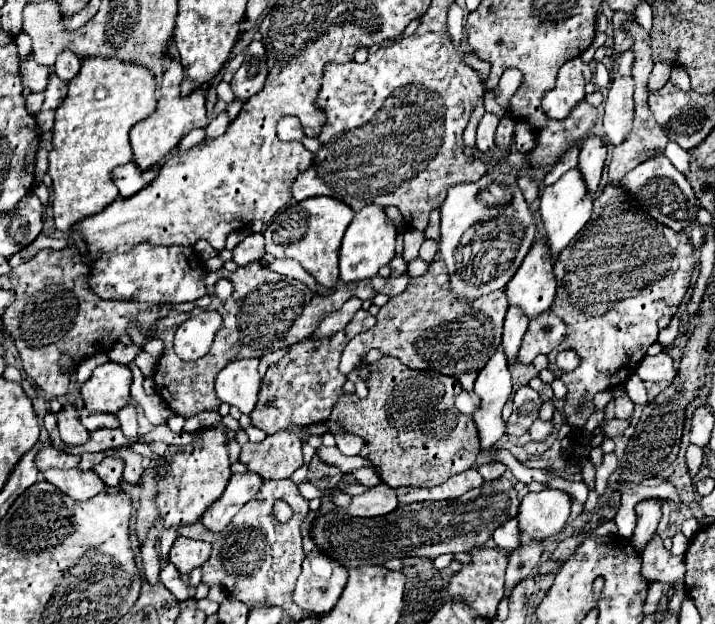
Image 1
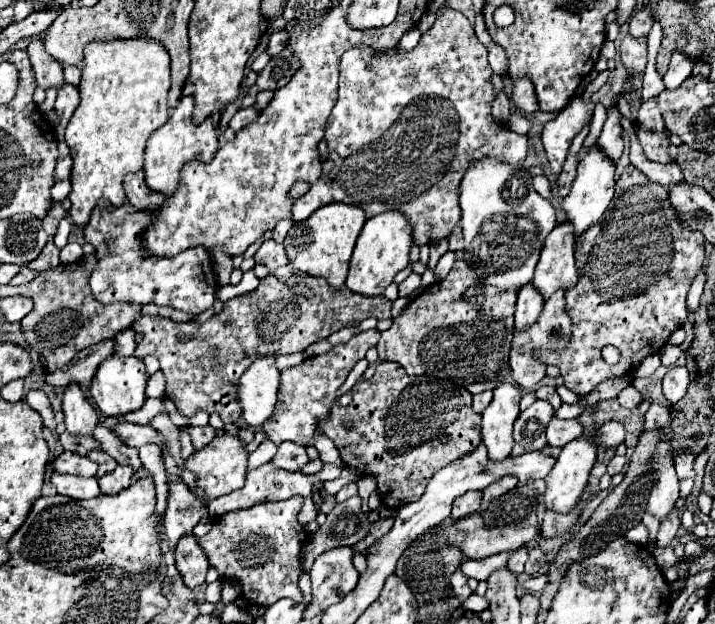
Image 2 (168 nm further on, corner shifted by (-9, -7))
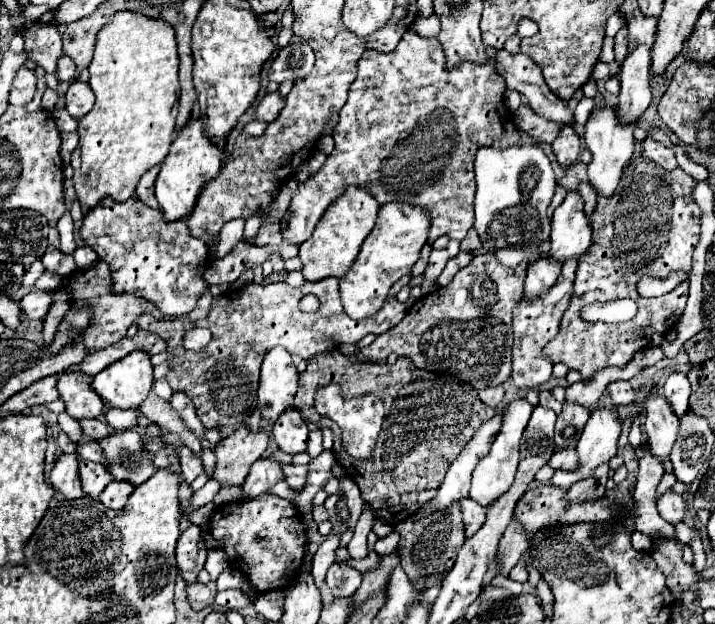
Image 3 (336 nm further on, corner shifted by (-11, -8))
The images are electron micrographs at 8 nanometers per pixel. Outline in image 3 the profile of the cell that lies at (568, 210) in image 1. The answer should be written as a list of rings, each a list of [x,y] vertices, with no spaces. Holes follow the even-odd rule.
[[[607,101],[601,107],[597,107],[593,111],[593,115],[589,117],[589,121],[585,125],[585,145],[591,151],[593,159],[587,165],[587,175],[589,175],[589,183],[595,189],[597,197],[611,197],[615,193],[619,179],[623,175],[623,167],[627,165],[629,157],[633,155],[633,143],[635,143],[633,129],[635,129],[635,123],[627,125],[627,127],[619,125],[613,105]]]

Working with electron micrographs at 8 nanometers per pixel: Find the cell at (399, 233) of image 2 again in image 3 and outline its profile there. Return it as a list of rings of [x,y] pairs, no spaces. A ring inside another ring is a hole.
[[[387,203],[379,209],[379,217],[373,231],[363,241],[353,267],[341,279],[341,301],[345,313],[351,319],[365,319],[379,311],[379,307],[387,299],[391,285],[403,275],[409,275],[411,267],[417,263],[419,251],[427,241],[427,233],[429,215],[425,209],[405,203]]]

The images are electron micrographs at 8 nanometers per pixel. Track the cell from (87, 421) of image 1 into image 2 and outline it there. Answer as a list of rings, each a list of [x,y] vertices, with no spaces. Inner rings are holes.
[[[121,422],[113,428],[113,432],[117,432],[121,436],[123,442],[127,442],[127,446],[133,448],[141,448],[145,444],[157,444],[159,448],[165,448],[165,438],[161,432],[157,432],[151,426],[139,426],[139,424],[129,424],[129,422]]]

